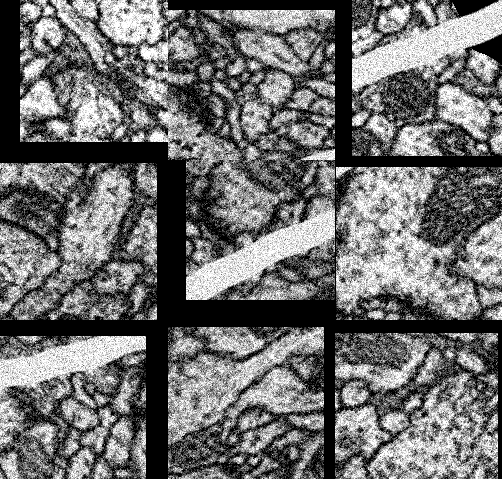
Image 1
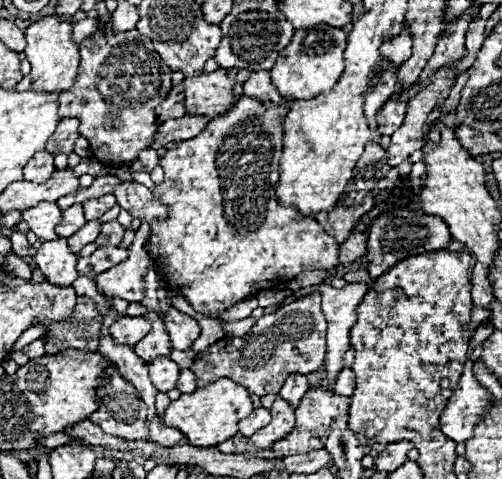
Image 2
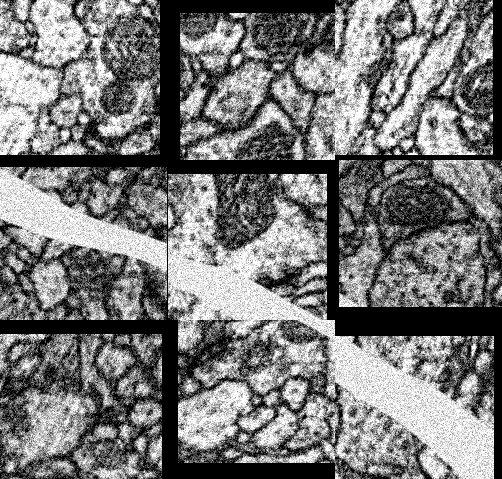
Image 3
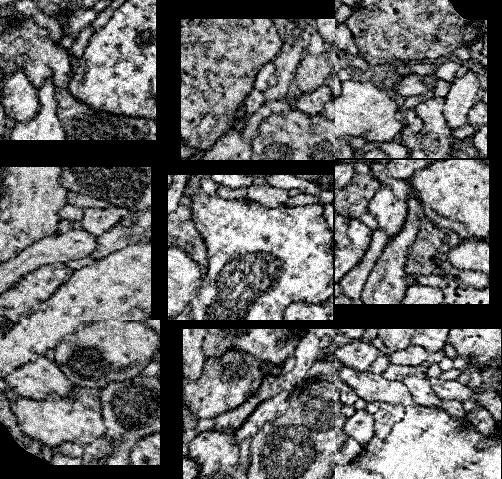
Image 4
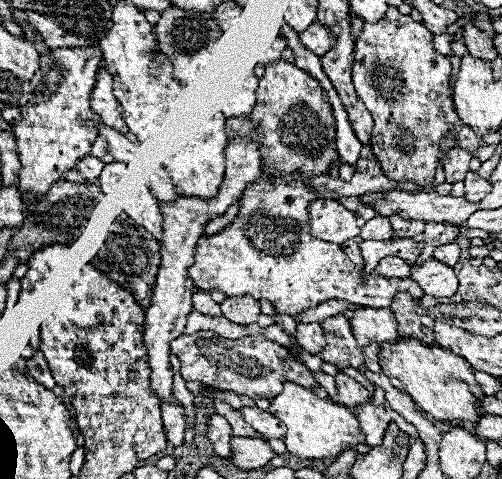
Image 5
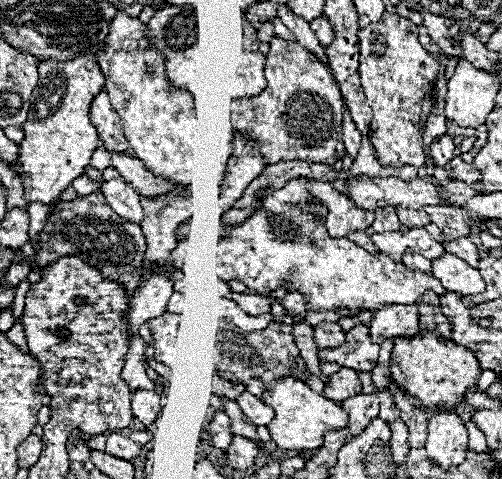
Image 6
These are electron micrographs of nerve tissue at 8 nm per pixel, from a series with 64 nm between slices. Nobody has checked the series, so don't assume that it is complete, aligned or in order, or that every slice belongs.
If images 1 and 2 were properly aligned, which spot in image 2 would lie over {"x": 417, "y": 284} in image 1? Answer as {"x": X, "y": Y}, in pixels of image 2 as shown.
{"x": 269, "y": 261}

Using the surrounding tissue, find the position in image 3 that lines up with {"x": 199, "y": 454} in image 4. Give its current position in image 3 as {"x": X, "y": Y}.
{"x": 234, "y": 29}

